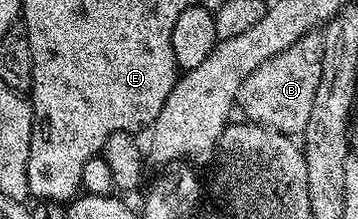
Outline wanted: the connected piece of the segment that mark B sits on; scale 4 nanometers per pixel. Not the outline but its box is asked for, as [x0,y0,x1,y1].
[236,30,322,136]

